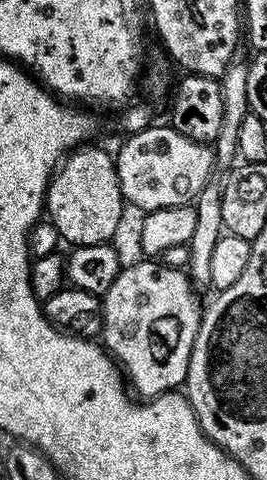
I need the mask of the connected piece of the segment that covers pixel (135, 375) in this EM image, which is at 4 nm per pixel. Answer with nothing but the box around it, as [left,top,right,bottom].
[101,261,204,396]

